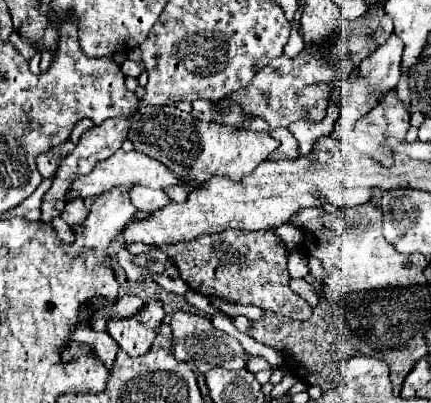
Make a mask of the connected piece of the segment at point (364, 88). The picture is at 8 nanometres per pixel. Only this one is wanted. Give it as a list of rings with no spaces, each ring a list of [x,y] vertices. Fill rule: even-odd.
[[[390,34],[390,38],[370,58],[362,60],[358,77],[354,76],[354,78],[350,78],[351,83],[348,83],[348,86],[342,86],[342,90],[340,90],[342,92],[342,102],[340,102],[339,106],[338,122],[347,120],[348,127],[352,126],[352,129],[356,122],[378,102],[380,94],[386,94],[388,90],[396,88],[398,78],[400,78],[402,50],[404,50],[404,44],[400,42],[400,38],[396,38],[394,34]]]

